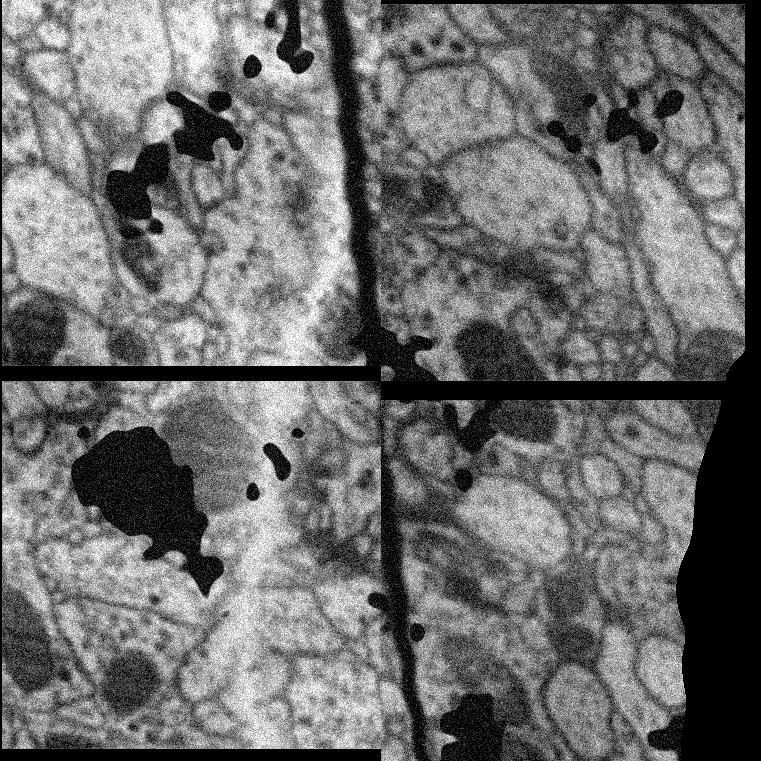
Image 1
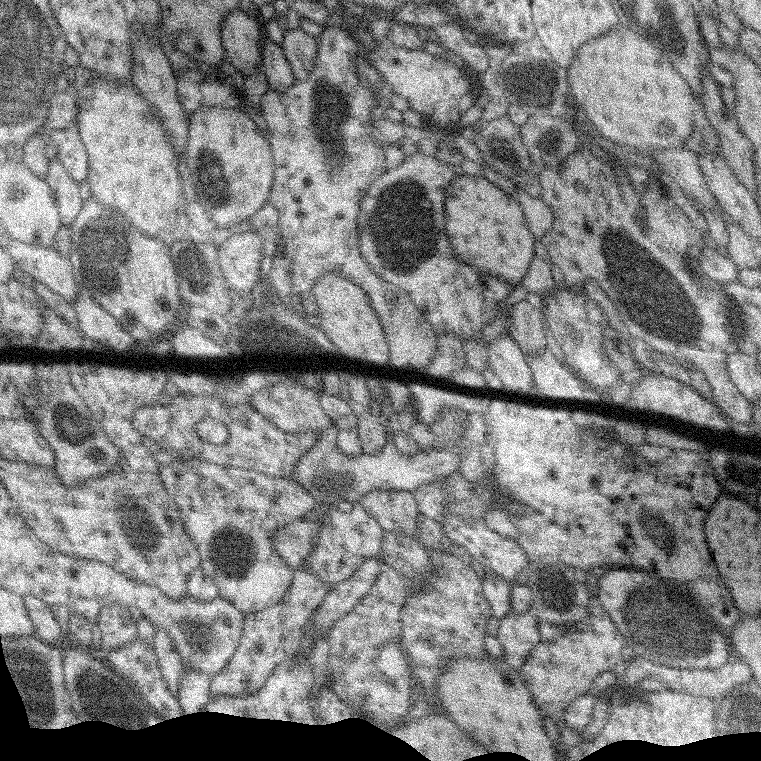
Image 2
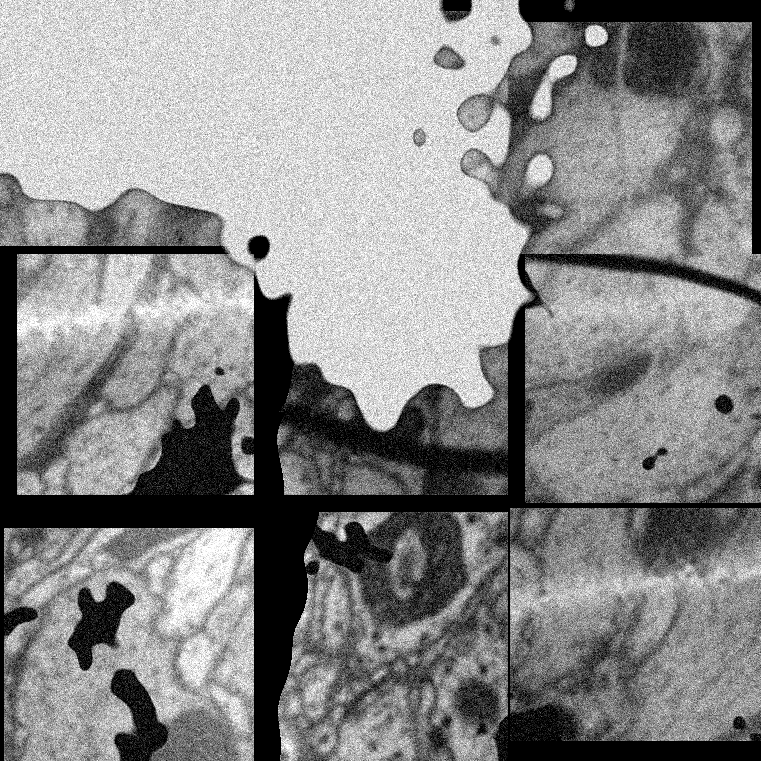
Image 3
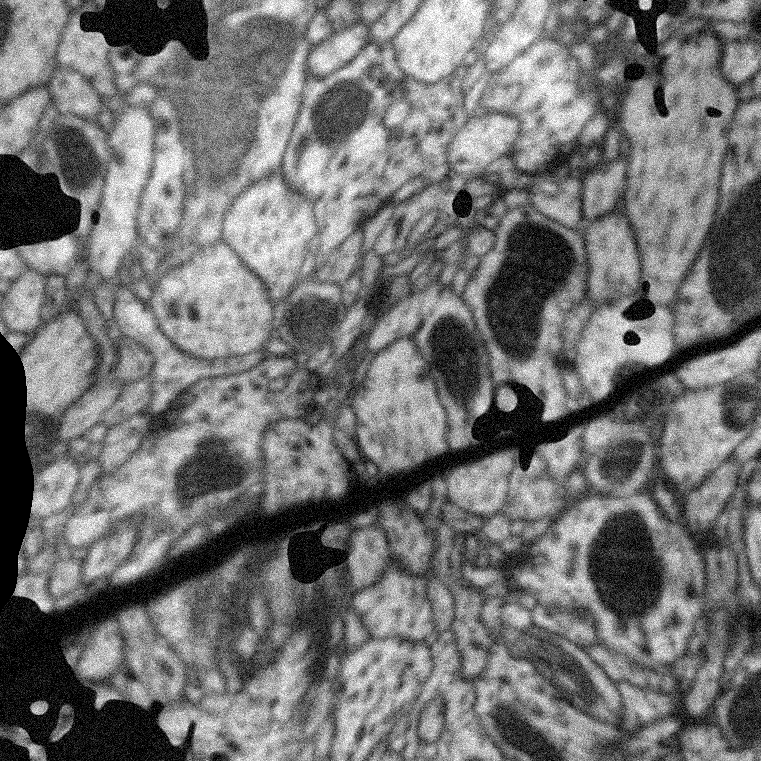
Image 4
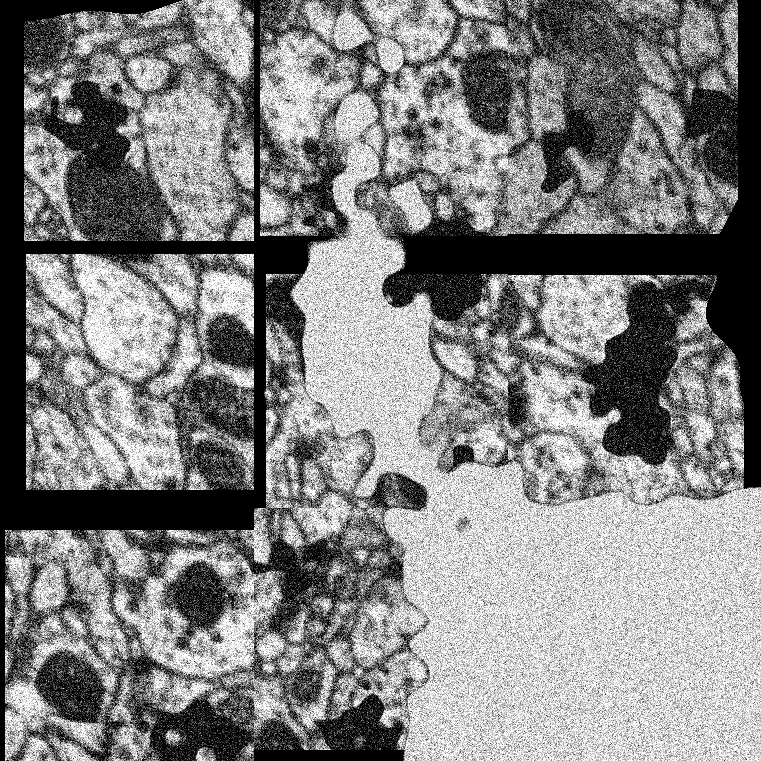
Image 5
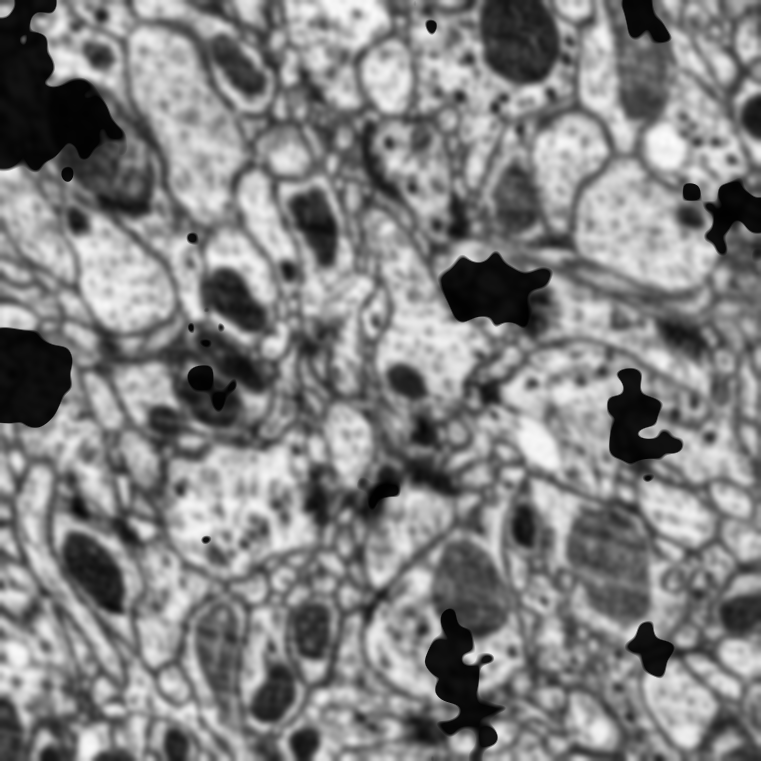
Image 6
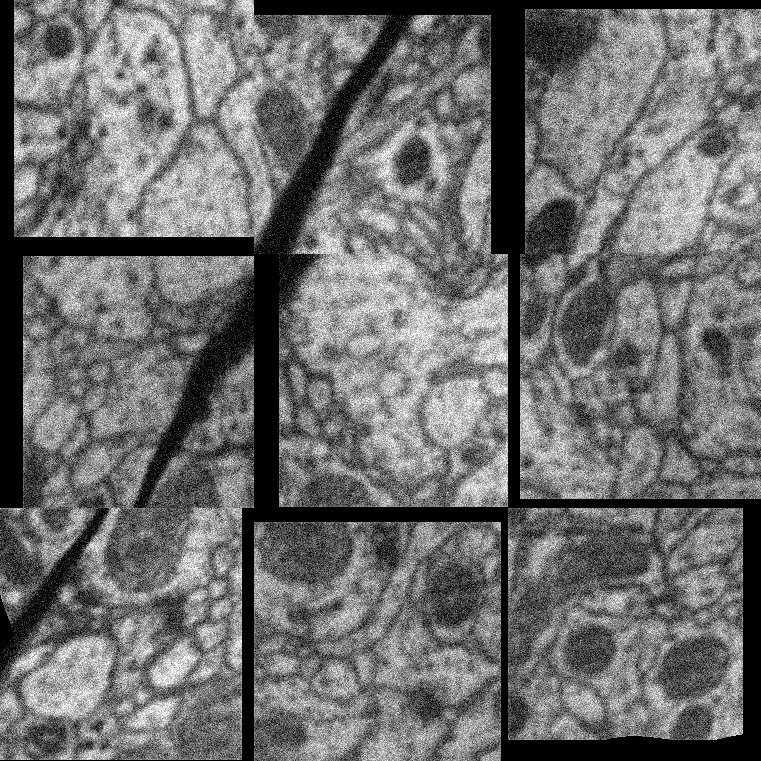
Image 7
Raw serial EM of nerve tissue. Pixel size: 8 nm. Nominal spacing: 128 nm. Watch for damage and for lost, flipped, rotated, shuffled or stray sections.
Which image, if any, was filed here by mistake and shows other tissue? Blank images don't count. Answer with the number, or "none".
3

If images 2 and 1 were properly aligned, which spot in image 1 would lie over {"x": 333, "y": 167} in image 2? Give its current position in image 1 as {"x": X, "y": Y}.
{"x": 261, "y": 267}

